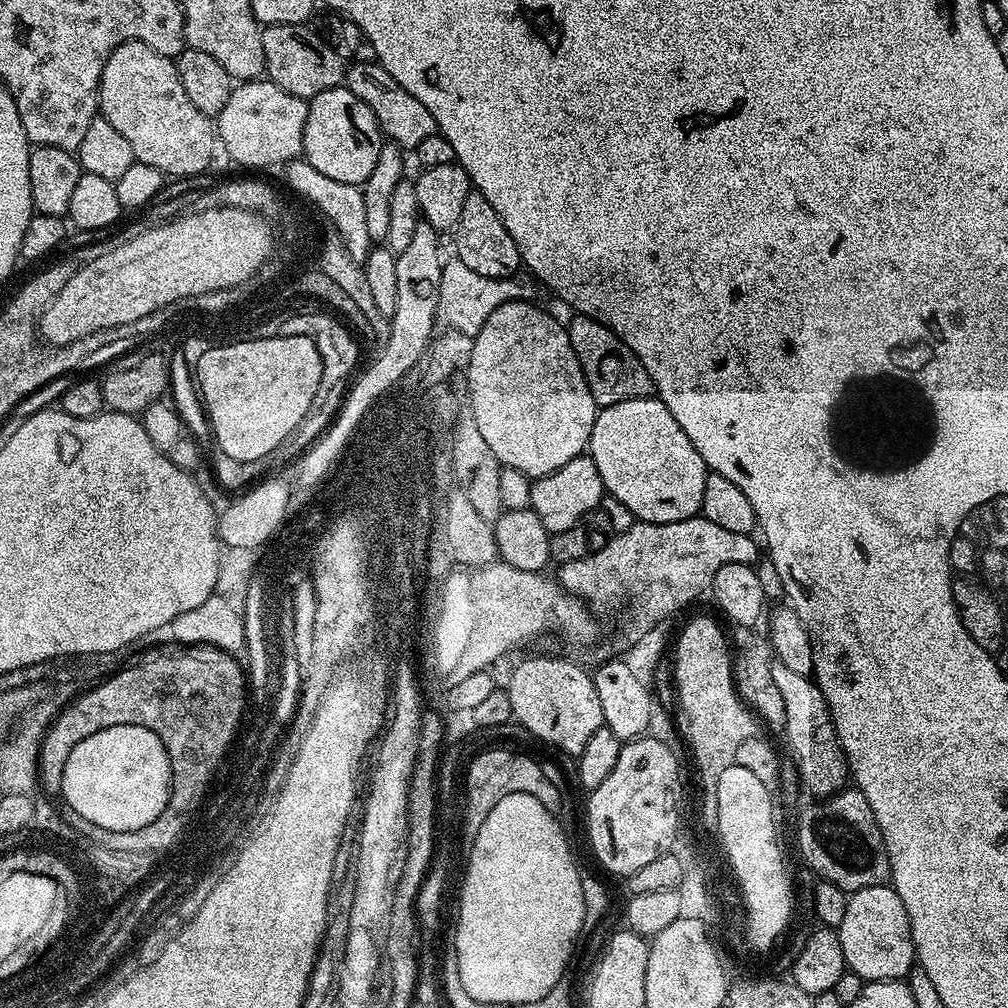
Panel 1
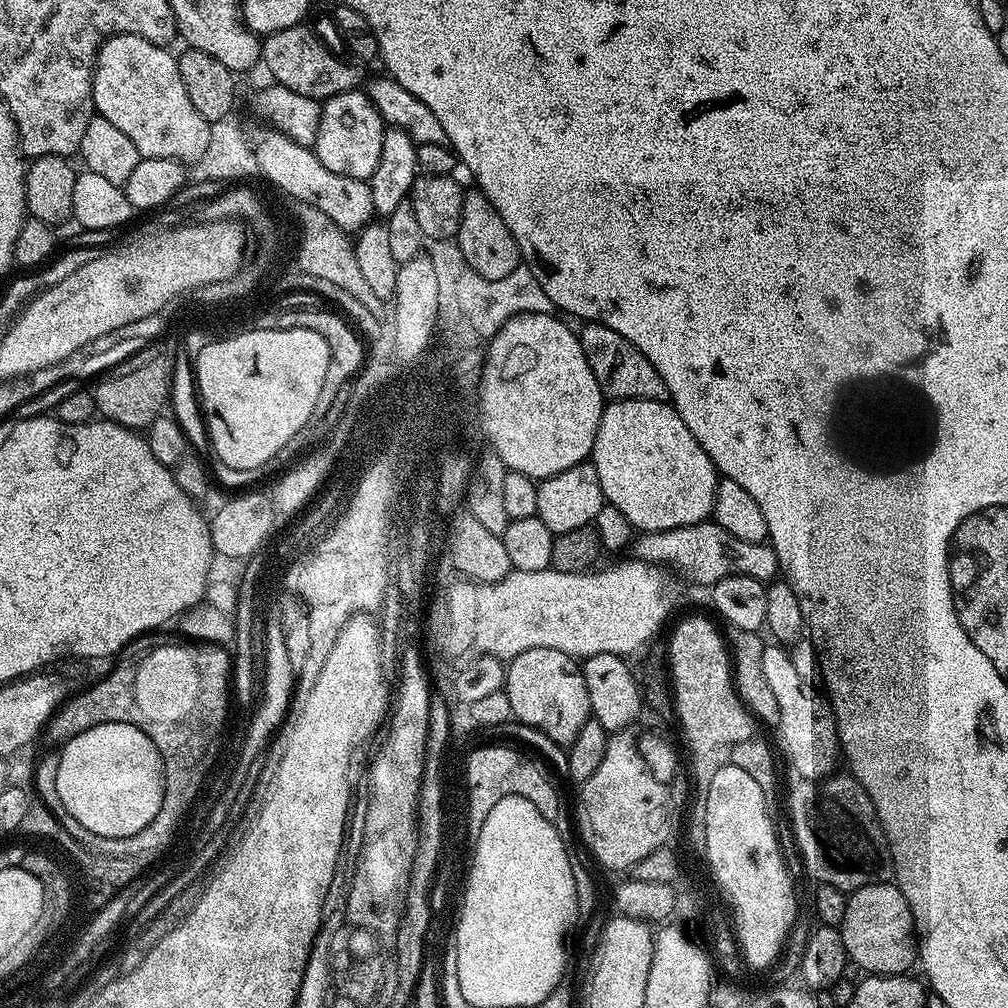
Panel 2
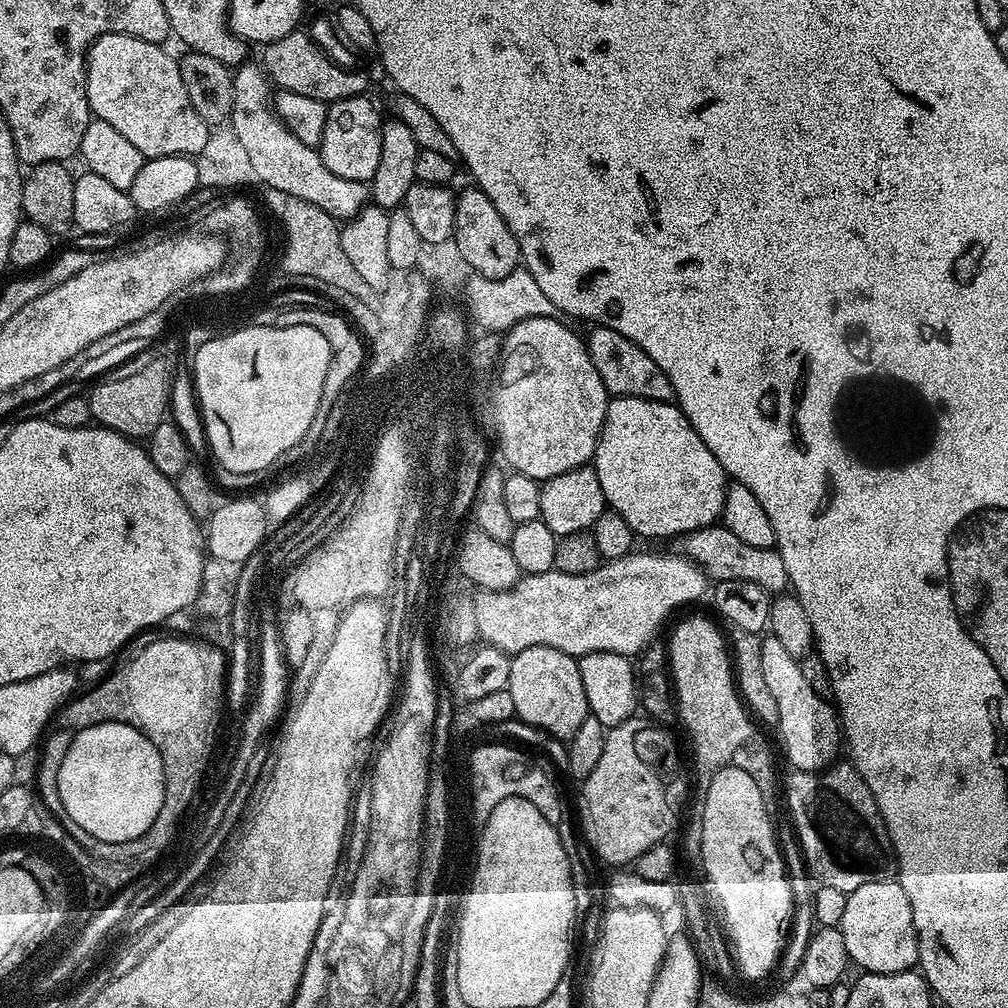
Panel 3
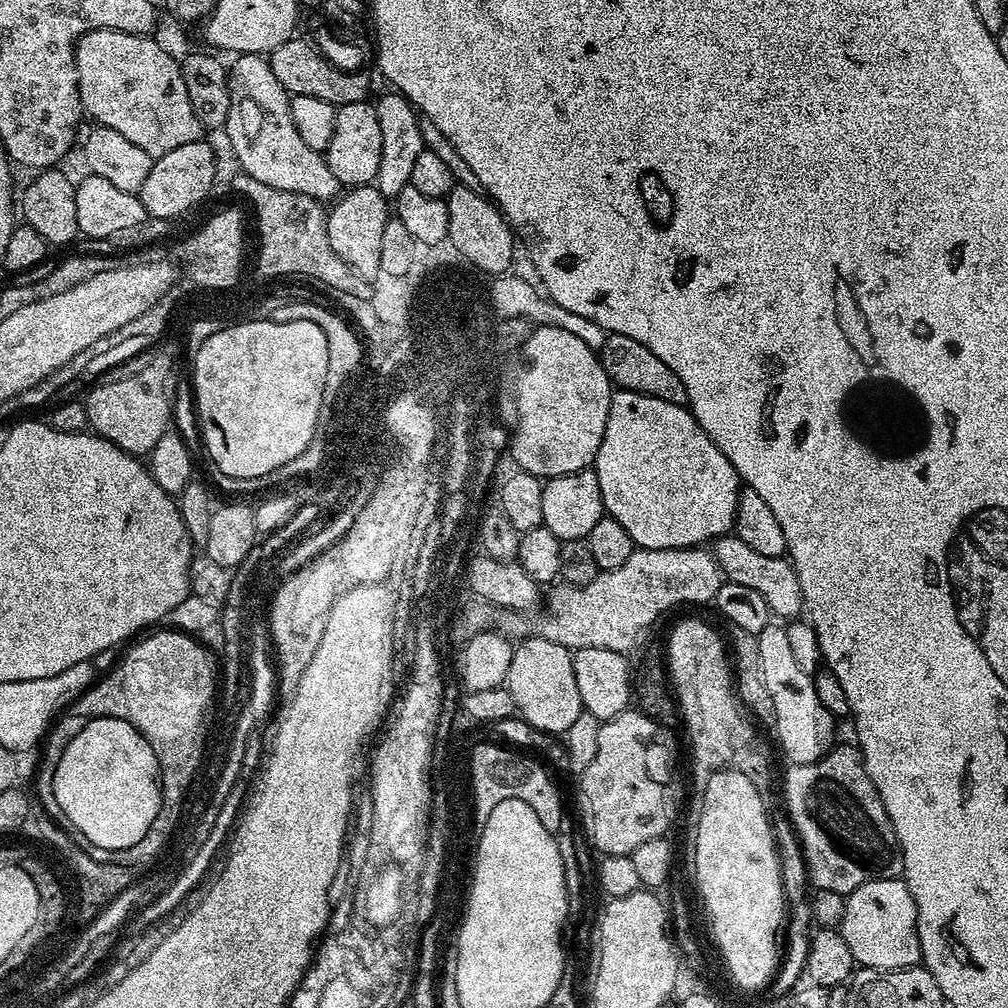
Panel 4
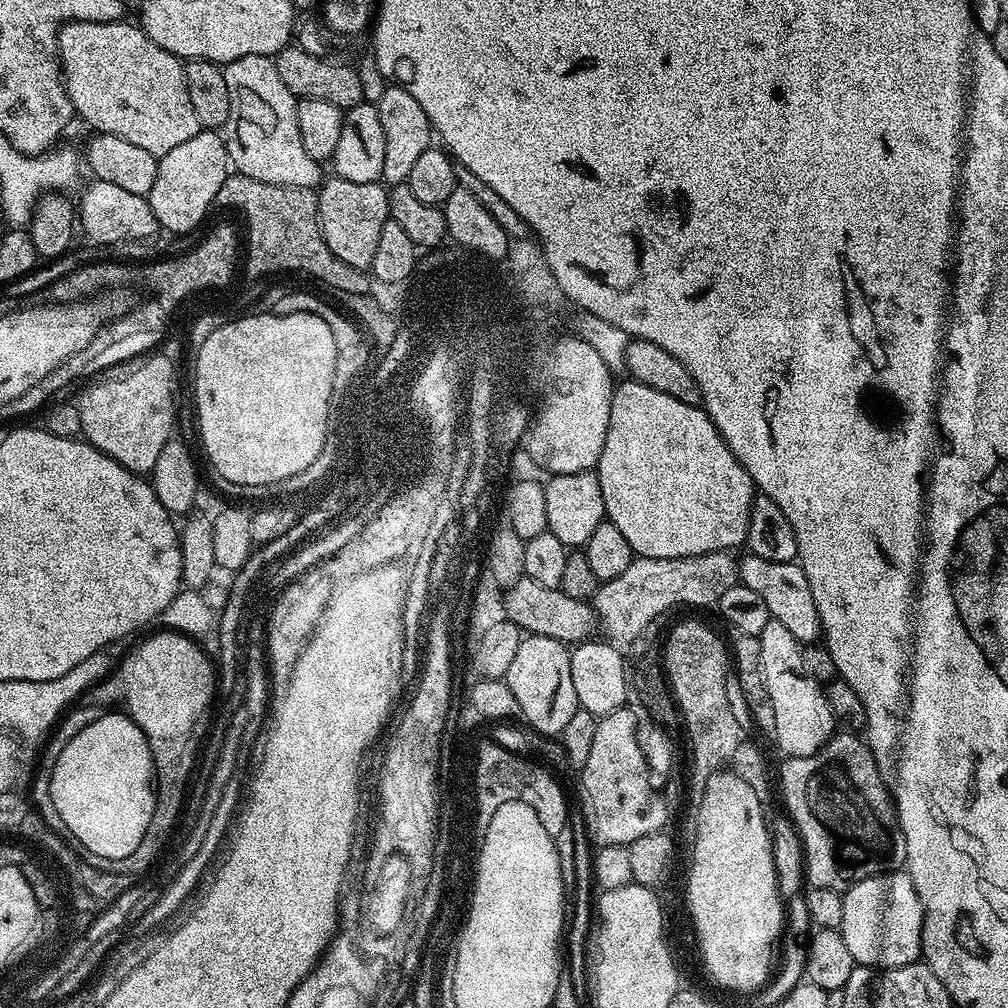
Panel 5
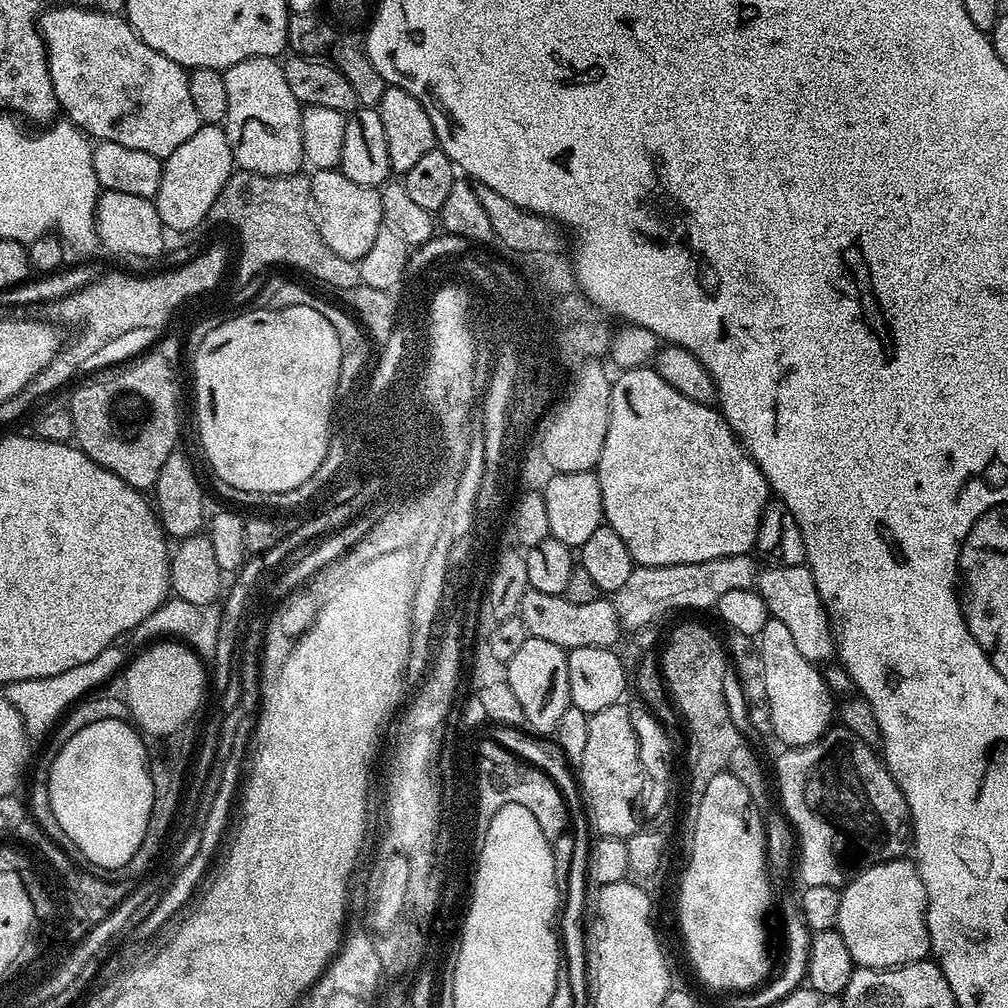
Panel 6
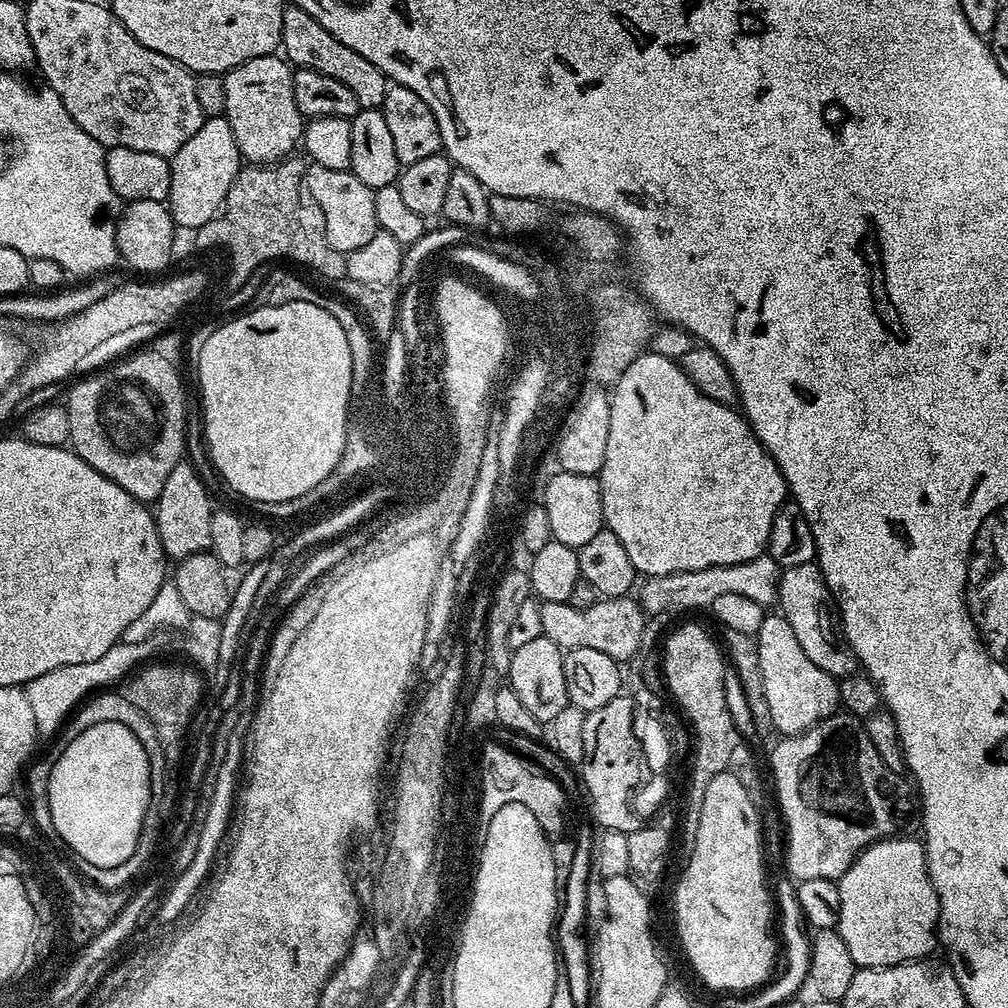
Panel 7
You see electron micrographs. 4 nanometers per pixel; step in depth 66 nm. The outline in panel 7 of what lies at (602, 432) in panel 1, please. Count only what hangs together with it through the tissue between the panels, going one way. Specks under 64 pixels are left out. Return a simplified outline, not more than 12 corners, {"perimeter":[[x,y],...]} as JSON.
{"perimeter":[[641,352],[605,525],[644,578],[750,562],[789,499],[735,407]]}

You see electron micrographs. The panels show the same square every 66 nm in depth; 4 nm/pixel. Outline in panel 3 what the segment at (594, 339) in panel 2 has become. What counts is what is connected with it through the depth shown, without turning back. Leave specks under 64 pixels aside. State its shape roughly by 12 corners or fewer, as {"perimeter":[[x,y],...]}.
{"perimeter":[[603,326],[586,336],[609,397],[675,401],[658,362]]}

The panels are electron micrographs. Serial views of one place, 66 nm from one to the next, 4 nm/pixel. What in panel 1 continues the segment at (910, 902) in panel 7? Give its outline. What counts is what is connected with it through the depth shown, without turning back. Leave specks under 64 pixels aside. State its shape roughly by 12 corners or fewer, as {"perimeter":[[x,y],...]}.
{"perimeter":[[891,886],[851,893],[838,935],[847,971],[900,980],[912,927]]}

